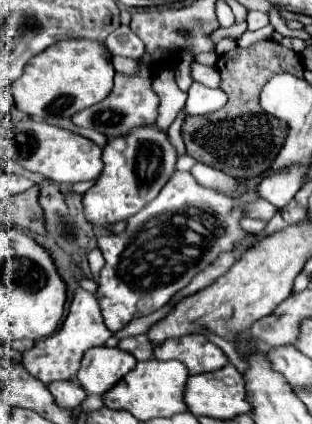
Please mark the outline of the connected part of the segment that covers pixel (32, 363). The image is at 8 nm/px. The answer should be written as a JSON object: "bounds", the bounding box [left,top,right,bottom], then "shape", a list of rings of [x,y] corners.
{"bounds":[23,289,111,381],"shape":[[[77,289],[73,295],[73,301],[69,305],[69,313],[65,323],[61,325],[59,331],[55,331],[51,337],[35,341],[35,345],[27,351],[23,351],[23,367],[35,375],[39,381],[41,379],[75,379],[77,371],[79,371],[79,361],[83,357],[83,353],[95,345],[103,345],[107,339],[111,337],[111,331],[107,329],[101,311],[99,311],[99,303],[97,297],[85,289]]]}

